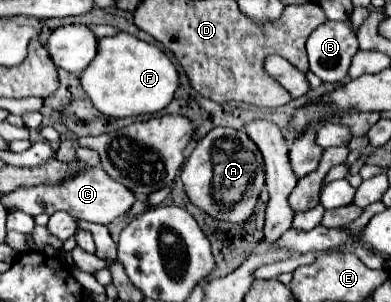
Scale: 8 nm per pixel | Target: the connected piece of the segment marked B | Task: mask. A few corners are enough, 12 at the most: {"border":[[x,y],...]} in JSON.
{"border":[[328,20],[310,34],[310,70],[340,84],[358,52],[350,20]]}

